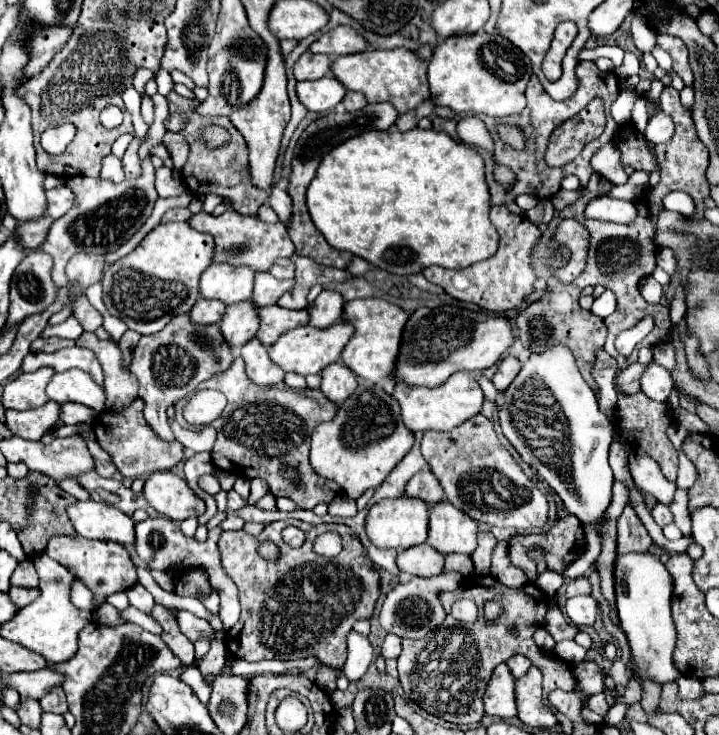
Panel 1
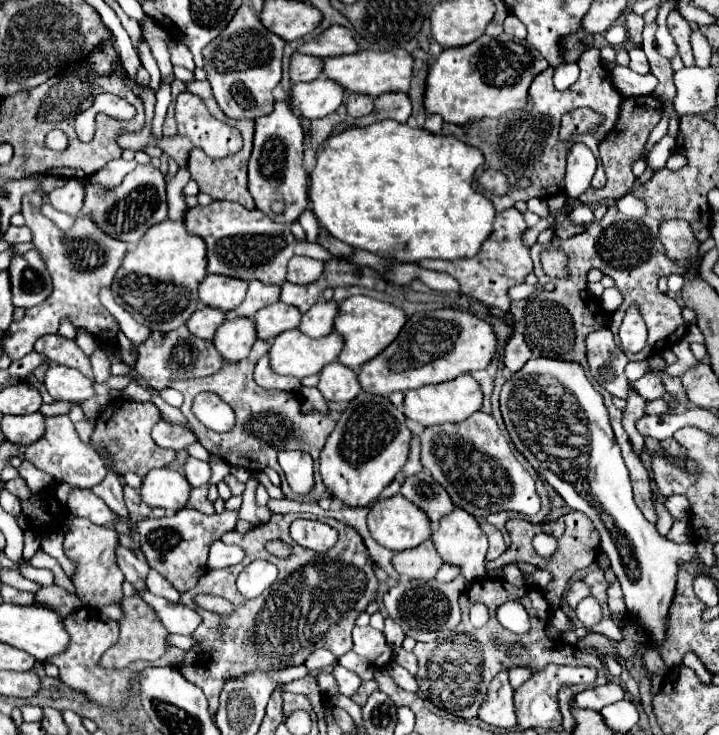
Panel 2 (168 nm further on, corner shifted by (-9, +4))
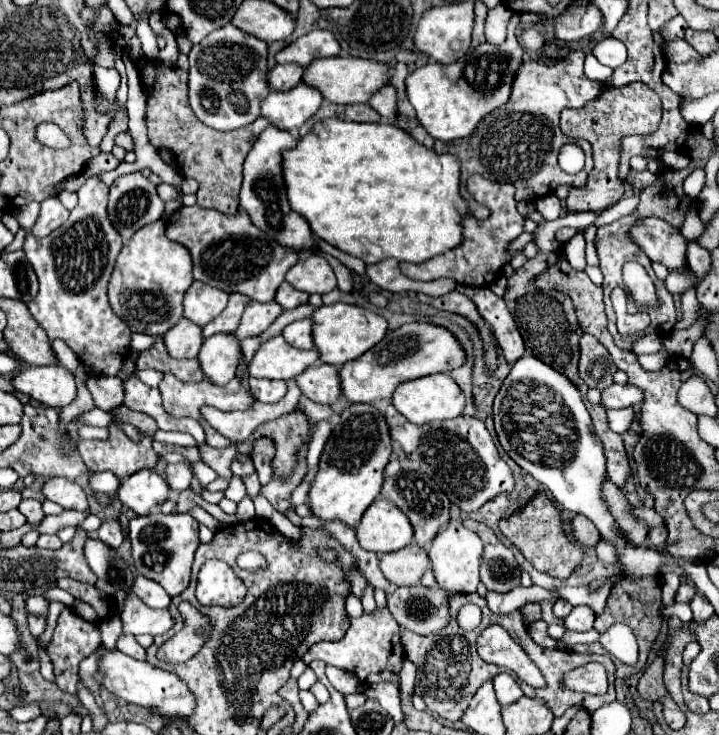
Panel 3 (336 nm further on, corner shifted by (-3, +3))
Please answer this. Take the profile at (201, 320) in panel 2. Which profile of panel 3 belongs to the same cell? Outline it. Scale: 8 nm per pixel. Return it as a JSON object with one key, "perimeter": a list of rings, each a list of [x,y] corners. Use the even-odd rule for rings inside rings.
{"perimeter":[[[181,319],[173,329],[169,329],[163,335],[163,343],[165,343],[171,357],[193,359],[193,357],[197,357],[199,347],[203,343],[201,327],[187,321],[187,319]]]}

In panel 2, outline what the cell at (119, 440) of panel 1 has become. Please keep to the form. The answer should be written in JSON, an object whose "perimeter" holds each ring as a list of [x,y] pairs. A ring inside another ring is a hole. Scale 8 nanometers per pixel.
{"perimeter":[[[111,400],[107,408],[99,414],[95,432],[91,436],[91,444],[97,448],[97,444],[103,444],[109,454],[113,456],[113,468],[117,474],[135,472],[139,476],[145,476],[153,468],[169,466],[177,452],[171,448],[161,448],[151,438],[151,428],[162,420],[161,413],[151,402],[135,402],[135,400]]]}

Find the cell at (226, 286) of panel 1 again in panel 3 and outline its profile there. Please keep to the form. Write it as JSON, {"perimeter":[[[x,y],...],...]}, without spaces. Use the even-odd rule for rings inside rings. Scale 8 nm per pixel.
{"perimeter":[[[193,281],[193,285],[185,291],[183,317],[203,327],[227,307],[227,299],[229,295],[225,291],[209,287],[201,281]]]}

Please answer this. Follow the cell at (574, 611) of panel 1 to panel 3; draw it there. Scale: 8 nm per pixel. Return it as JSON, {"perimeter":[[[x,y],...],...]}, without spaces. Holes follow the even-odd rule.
{"perimeter":[[[577,605],[577,607],[573,607],[573,611],[563,619],[563,627],[565,627],[567,631],[583,633],[583,631],[593,629],[593,621],[595,621],[593,609],[587,607],[587,605]]]}

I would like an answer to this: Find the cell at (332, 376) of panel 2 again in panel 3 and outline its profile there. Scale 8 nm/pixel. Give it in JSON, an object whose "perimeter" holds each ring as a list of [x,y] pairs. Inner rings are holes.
{"perimeter":[[[315,363],[305,373],[295,377],[297,387],[305,397],[309,397],[315,403],[333,405],[341,395],[341,381],[339,381],[339,369],[327,363]]]}

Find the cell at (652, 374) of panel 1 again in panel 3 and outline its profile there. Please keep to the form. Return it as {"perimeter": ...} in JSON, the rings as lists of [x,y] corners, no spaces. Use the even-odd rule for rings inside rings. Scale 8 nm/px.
{"perimeter":[[[611,385],[601,391],[601,405],[605,409],[623,409],[643,401],[643,391],[633,385]]]}

